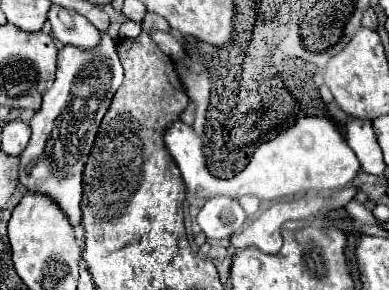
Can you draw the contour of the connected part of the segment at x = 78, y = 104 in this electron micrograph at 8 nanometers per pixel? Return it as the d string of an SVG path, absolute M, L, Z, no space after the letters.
M101 32L101 42L93 50L83 50L83 48L67 44L57 54L55 82L45 92L41 108L31 118L31 140L29 140L27 148L23 150L23 154L19 156L19 160L21 160L19 162L19 182L23 184L23 188L27 188L27 192L39 192L39 194L51 198L53 202L57 202L59 208L63 210L63 214L69 218L73 228L79 228L79 224L81 224L81 208L79 206L81 206L81 192L83 192L83 184L81 184L83 168L85 168L87 156L91 152L99 124L101 124L117 88L121 86L121 82L123 82L123 66L121 66L119 54L117 54L117 40L113 40L107 32Z

